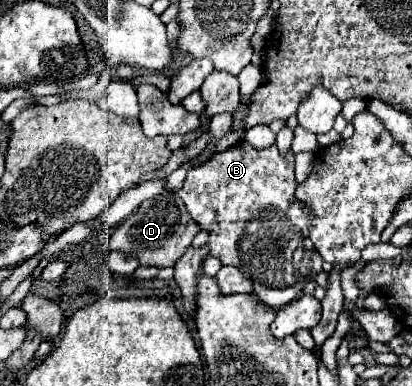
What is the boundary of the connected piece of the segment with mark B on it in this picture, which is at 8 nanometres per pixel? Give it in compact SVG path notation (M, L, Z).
M239 142L225 152L213 154L205 164L191 168L187 172L183 188L175 190L175 194L185 202L189 214L195 218L199 230L209 232L209 256L219 258L223 266L237 266L245 274L245 278L253 282L255 298L259 298L273 310L281 310L289 302L297 300L303 294L305 284L323 270L321 254L317 254L315 246L309 240L313 210L309 210L309 206L295 198L295 190L299 184L295 182L293 166L293 152L283 158L277 146L255 150L247 142Z

